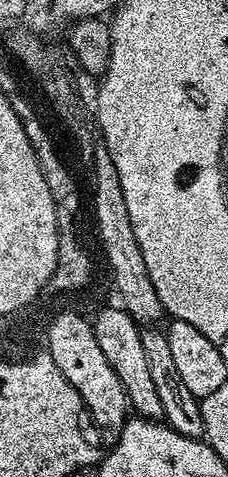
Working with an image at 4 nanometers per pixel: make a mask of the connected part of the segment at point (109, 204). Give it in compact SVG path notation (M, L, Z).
M102 143L94 146L94 169L93 211L95 209L95 225L99 228L98 244L108 256L109 277L115 280L115 289L120 297L118 300L134 321L159 323L159 320L164 320L165 317L163 304L161 299L157 299L157 291L153 291L153 279L149 279L145 259L141 259L141 247L137 247L137 235L133 235L133 223L129 223L125 195L121 195L121 179L117 175L117 167L113 167L113 155L109 155L107 146Z

